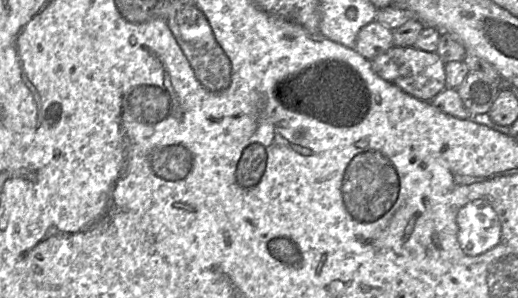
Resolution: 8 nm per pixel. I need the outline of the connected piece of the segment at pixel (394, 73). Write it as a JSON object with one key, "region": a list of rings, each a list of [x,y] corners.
{"region":[[[392,46],[370,62],[372,69],[379,77],[420,100],[431,101],[438,93],[447,88],[445,63],[436,52],[426,52],[415,47]]]}

